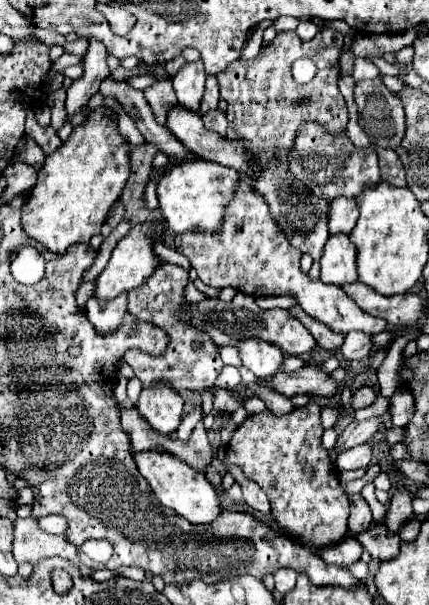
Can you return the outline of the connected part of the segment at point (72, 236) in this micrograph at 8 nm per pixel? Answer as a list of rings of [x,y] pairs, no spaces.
[[[102,109],[88,115],[88,121],[74,127],[70,139],[48,155],[38,171],[36,185],[30,189],[22,209],[22,229],[26,235],[56,255],[66,253],[76,243],[88,243],[98,235],[130,175],[128,153],[130,147],[116,123],[108,121]]]

